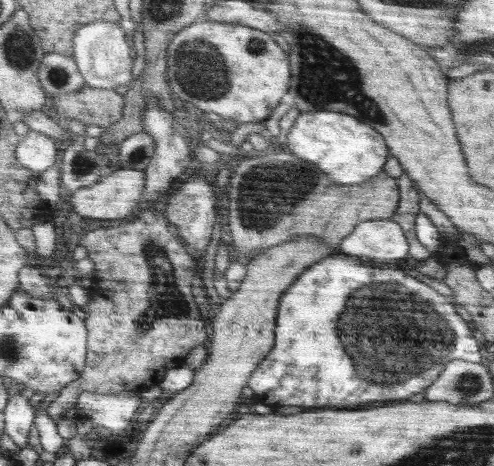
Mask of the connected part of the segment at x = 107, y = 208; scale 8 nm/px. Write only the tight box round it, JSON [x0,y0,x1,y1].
[70,170,145,220]

